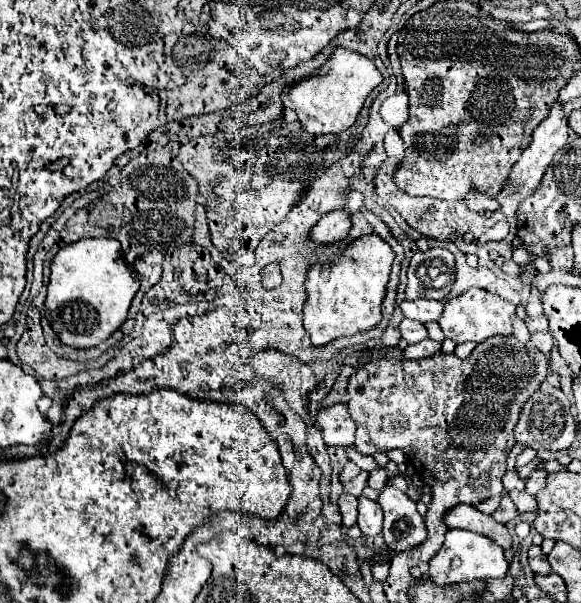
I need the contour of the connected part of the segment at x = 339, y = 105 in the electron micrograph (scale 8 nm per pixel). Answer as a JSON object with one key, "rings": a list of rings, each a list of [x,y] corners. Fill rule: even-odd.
{"rings":[[[336,47],[330,59],[320,69],[316,69],[310,77],[298,79],[294,81],[294,85],[284,89],[282,103],[286,109],[294,109],[298,113],[298,119],[308,133],[340,133],[354,125],[364,105],[364,99],[380,83],[382,73],[368,57],[348,51],[344,47]]]}

